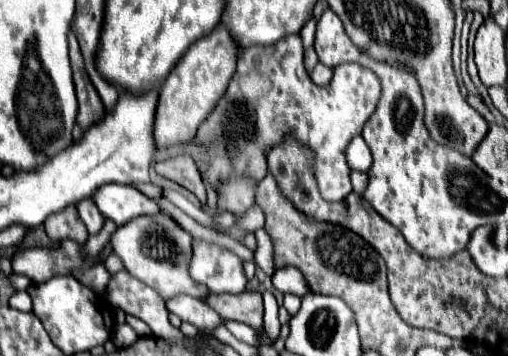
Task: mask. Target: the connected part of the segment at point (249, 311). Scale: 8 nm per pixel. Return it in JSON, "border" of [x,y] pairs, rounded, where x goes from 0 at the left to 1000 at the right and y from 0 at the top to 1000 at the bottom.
{"border":[[[476,820],[476,826],[409,826],[402,837],[417,871],[425,871],[437,904],[465,899],[480,904],[504,927],[516,927],[516,826],[512,820]]]}

